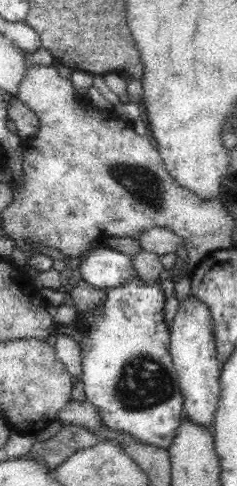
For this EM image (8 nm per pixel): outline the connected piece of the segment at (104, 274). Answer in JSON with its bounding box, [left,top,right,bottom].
[80,249,137,290]

